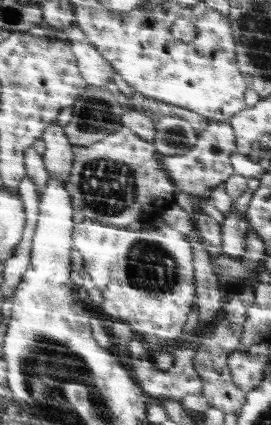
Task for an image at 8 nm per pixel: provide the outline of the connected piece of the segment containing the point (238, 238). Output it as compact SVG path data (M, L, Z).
M232 208L221 223L221 248L224 255L240 258L247 248L245 235L249 231L249 221L244 212L237 214Z

